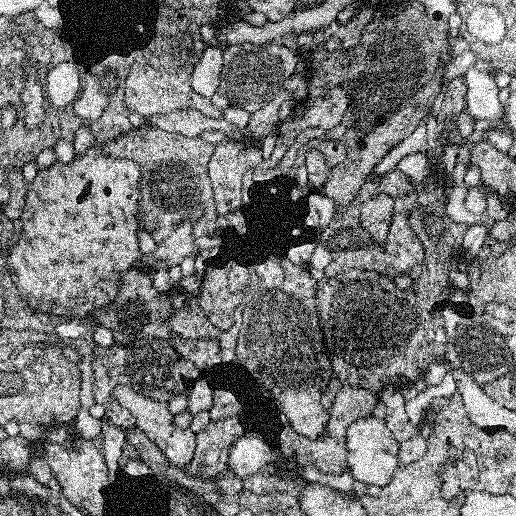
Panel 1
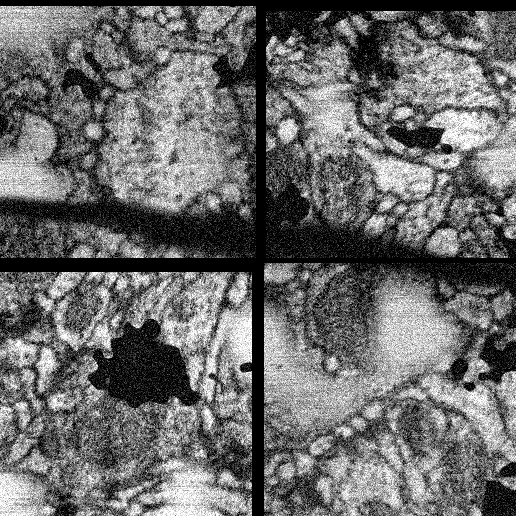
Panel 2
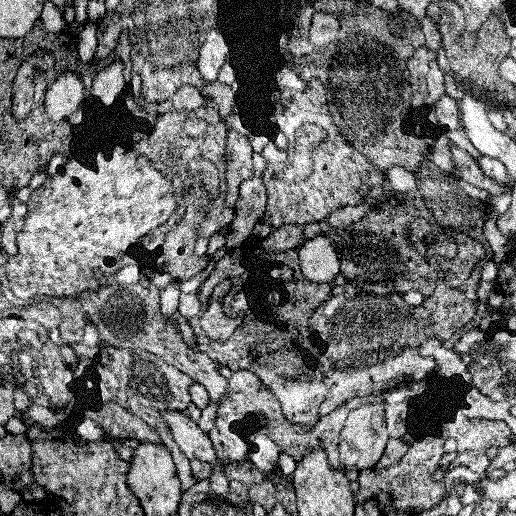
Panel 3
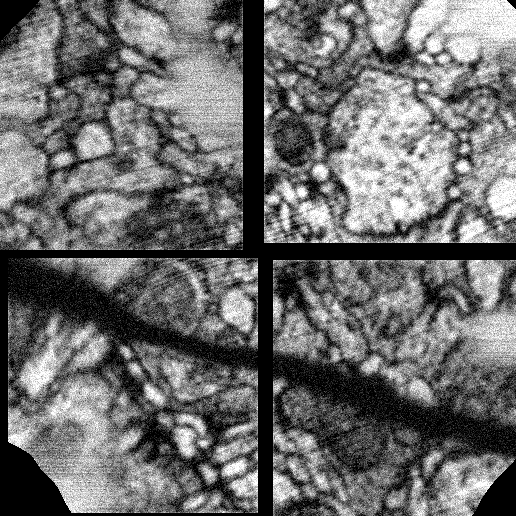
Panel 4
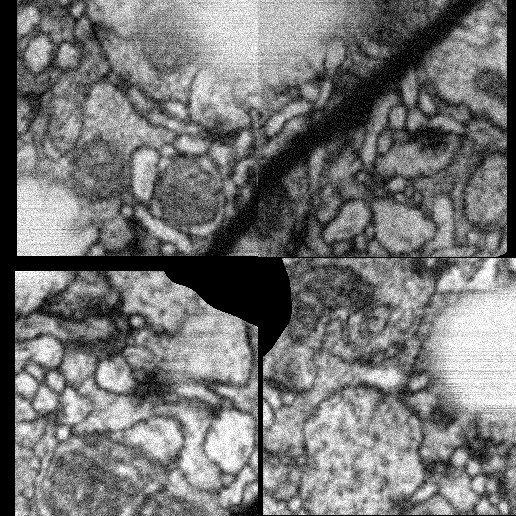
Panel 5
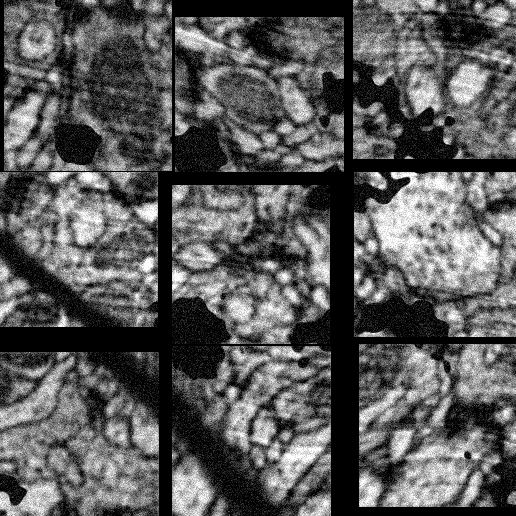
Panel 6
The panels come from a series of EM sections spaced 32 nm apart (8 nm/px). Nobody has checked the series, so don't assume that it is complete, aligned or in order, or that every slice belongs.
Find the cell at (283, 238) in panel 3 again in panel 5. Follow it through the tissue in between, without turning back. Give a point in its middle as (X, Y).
(296, 70)

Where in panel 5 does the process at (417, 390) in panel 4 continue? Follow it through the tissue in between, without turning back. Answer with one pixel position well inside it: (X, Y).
(146, 170)

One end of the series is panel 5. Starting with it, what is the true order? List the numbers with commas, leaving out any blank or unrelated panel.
5, 1, 6, 2, 4, 3

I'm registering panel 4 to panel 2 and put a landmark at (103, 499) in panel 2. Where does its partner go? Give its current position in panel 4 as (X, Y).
(334, 500)

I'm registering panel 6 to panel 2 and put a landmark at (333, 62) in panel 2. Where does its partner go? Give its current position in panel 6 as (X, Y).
(475, 385)

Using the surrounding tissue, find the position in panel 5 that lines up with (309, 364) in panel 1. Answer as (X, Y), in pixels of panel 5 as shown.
(137, 473)

